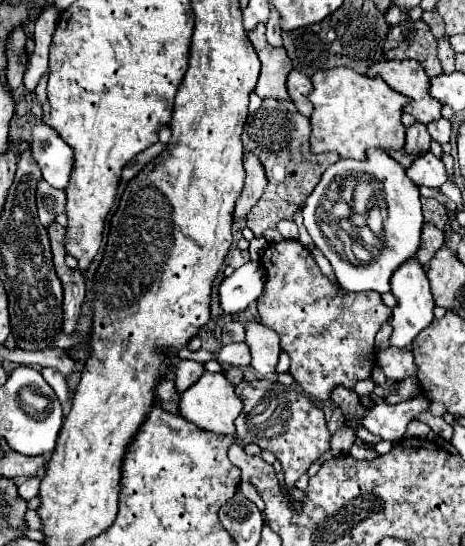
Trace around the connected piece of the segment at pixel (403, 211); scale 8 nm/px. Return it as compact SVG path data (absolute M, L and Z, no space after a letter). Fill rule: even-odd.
M369 149L367 151L367 159L365 161L355 161L355 159L339 159L335 165L331 165L321 181L317 183L317 189L313 189L313 193L307 197L305 201L305 207L303 207L303 219L305 219L305 227L311 235L311 239L315 241L315 245L319 247L319 251L329 259L337 275L337 281L343 289L347 291L377 291L377 293L387 293L391 289L389 281L395 273L395 269L399 269L399 265L403 265L403 261L411 259L419 245L421 245L421 229L423 229L423 213L421 213L421 195L419 195L419 187L407 177L405 169L395 161L391 159L385 151L381 149ZM345 173L367 173L373 181L377 181L379 189L385 193L385 201L387 201L387 217L383 221L383 229L385 229L385 247L381 249L379 257L375 257L371 263L353 263L349 259L343 259L339 257L339 241L337 239L329 239L321 225L319 225L319 219L317 219L317 209L319 209L319 199L327 195L329 187L333 185L333 179L345 175Z

